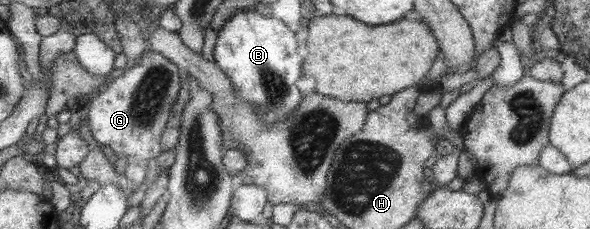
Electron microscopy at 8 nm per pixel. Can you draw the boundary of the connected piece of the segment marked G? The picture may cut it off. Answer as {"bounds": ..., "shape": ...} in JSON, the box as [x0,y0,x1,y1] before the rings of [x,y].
{"bounds":[86,51,183,186],"shape":[[[150,51],[138,63],[115,75],[106,89],[96,96],[86,114],[93,138],[109,146],[117,158],[127,158],[126,176],[140,186],[150,168],[150,160],[162,154],[162,135],[168,127],[179,99],[183,71],[166,56]]]}

